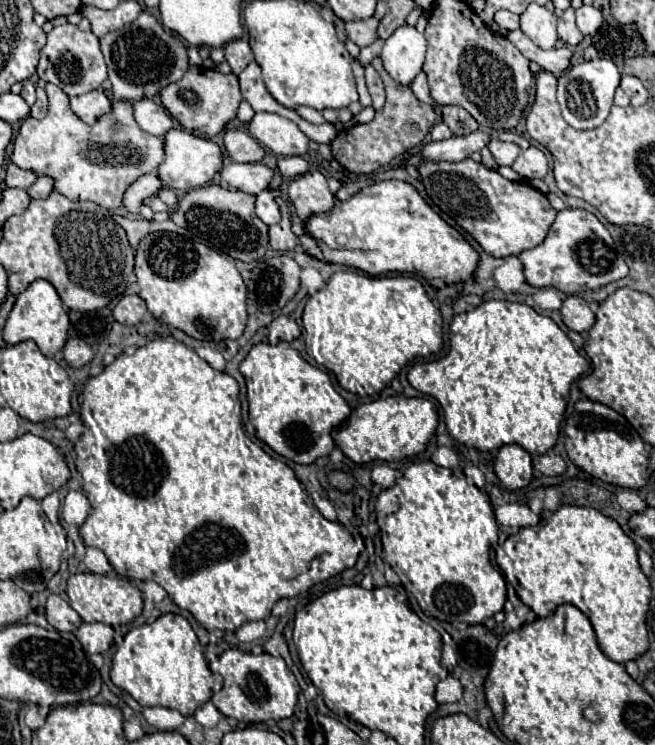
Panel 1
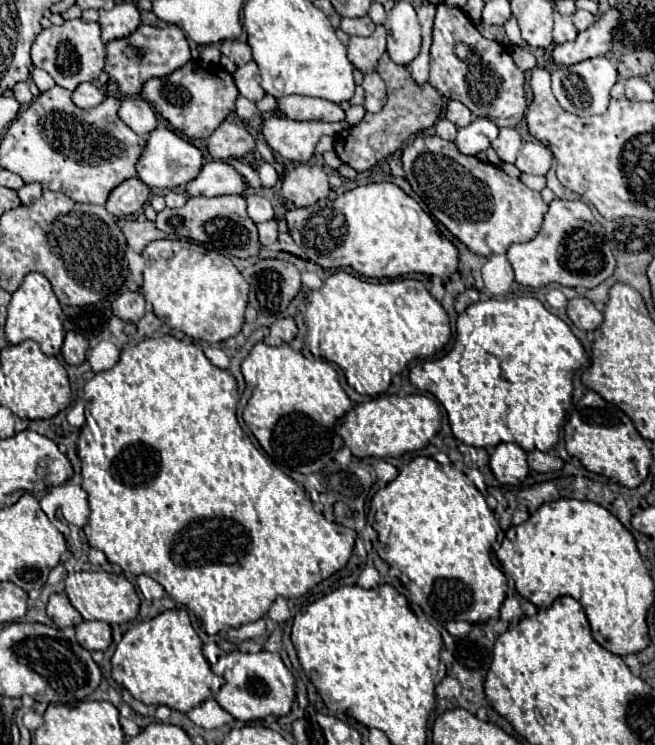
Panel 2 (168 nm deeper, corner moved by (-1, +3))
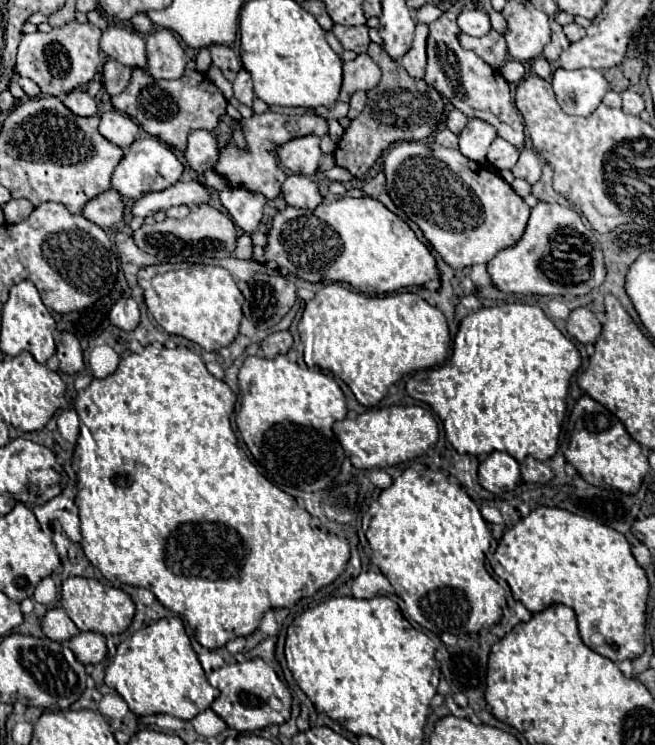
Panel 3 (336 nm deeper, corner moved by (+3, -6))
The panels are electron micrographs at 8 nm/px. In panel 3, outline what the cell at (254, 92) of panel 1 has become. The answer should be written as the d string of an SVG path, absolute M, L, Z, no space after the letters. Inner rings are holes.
M241 69L237 73L237 79L233 81L233 89L235 89L235 97L237 97L239 103L243 103L247 107L253 105L253 97L255 97L253 81L251 81L251 75L245 69Z

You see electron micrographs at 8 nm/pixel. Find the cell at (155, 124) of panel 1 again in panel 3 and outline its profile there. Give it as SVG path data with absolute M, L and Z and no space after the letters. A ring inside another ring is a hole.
M107 111L107 113L101 113L99 133L107 141L115 143L117 147L127 149L135 141L135 137L139 135L139 127L131 117L123 115L119 111Z

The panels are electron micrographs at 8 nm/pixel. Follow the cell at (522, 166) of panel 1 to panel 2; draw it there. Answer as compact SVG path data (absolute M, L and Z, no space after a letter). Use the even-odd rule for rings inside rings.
M533 140L523 146L515 166L525 174L547 174L551 168L551 160L553 160L551 150L545 144Z

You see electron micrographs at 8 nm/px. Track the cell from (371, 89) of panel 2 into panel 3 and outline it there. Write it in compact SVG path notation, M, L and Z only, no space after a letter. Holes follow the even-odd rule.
M357 91L357 93L351 95L351 101L349 101L349 113L347 113L349 119L355 119L355 117L363 111L365 99L367 99L367 97L365 97L365 91Z

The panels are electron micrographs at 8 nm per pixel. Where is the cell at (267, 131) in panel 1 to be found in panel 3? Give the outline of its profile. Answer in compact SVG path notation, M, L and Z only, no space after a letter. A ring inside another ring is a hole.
M307 135L281 145L279 159L281 159L281 165L287 167L289 171L311 177L319 169L319 161L321 161L319 137Z

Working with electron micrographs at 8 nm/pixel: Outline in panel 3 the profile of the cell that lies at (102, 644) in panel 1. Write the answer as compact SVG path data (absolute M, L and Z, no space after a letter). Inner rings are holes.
M79 633L69 641L69 647L83 665L101 663L107 655L105 637L101 633Z

